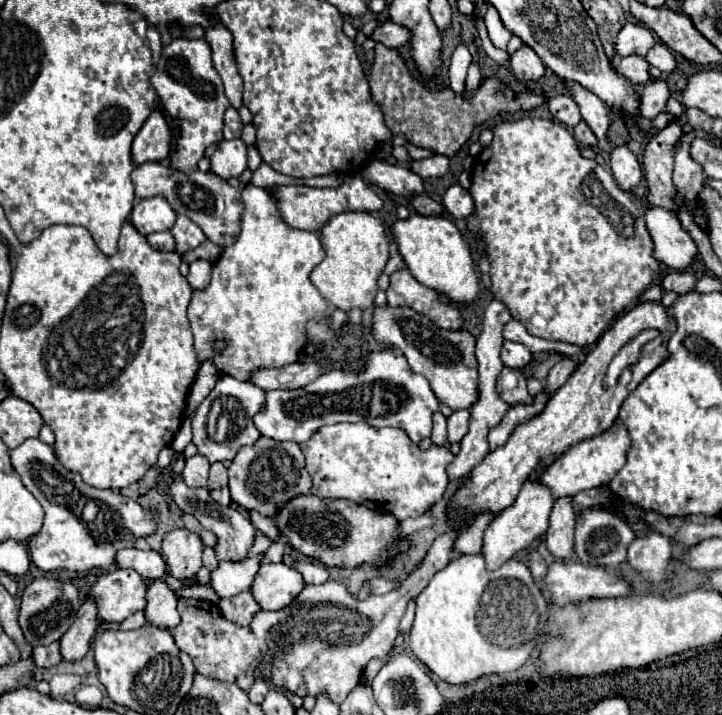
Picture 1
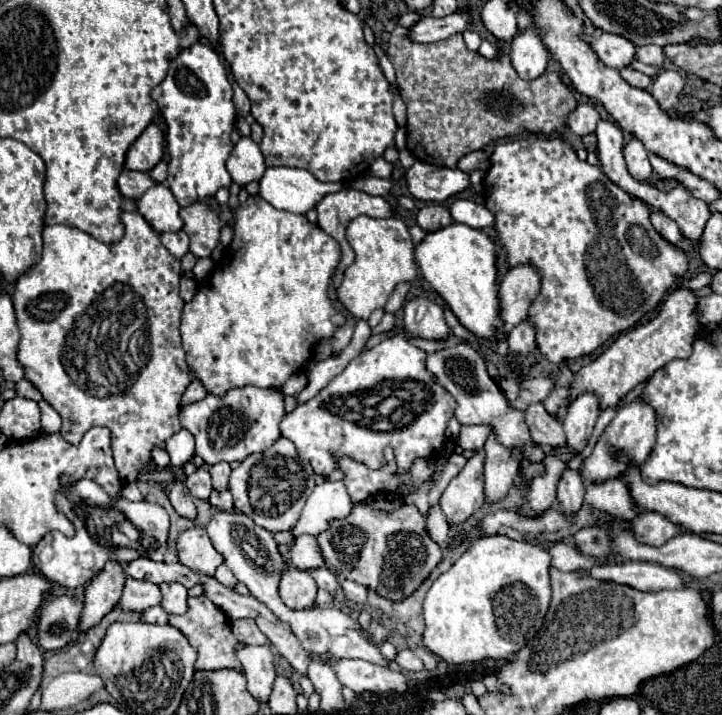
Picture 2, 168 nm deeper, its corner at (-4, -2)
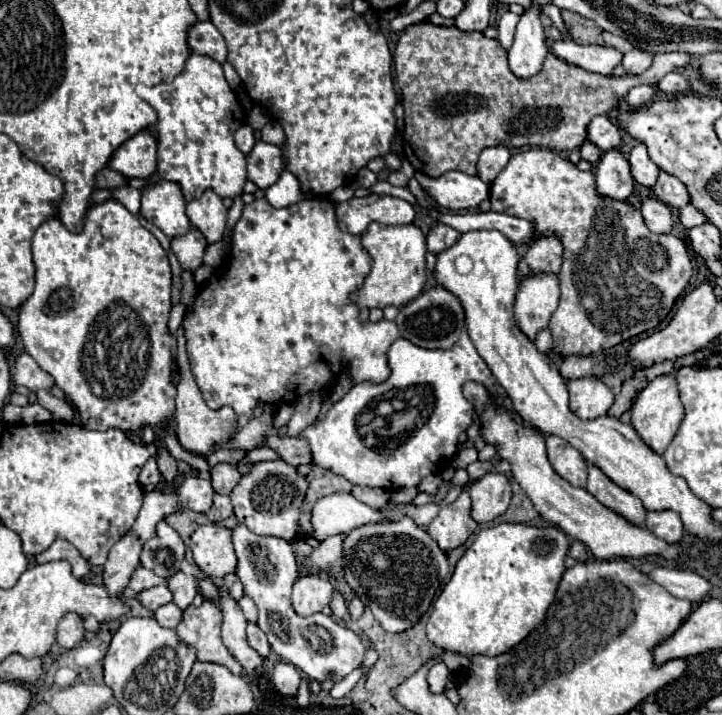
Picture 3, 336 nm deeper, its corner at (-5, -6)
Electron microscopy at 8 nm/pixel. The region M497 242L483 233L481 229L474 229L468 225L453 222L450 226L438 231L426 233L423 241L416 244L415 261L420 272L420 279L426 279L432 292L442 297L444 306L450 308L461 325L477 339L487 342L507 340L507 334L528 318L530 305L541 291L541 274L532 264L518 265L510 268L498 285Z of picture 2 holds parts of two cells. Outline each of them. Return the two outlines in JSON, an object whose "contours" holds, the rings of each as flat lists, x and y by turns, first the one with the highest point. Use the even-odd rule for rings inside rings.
{"contours":[[[453,222,450,226,438,231,426,233,423,241,416,244,415,261,420,272,420,279,426,279,432,292,442,297,444,306,450,308,461,325,477,339,487,342,507,340,504,323,500,318,501,307,499,298,497,242,483,233,481,229,474,229,468,225]],[[532,264,510,268,499,286,504,332,509,334,518,323,528,318,530,305,541,291,541,274]]]}

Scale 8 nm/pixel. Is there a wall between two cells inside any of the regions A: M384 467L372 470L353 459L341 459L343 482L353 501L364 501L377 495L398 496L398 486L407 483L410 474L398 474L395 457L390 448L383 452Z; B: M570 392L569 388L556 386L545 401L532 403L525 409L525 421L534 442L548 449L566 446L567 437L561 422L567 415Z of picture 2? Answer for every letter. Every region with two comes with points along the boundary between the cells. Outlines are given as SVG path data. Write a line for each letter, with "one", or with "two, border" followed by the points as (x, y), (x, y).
A: one
B: two, border (542, 402), (543, 408), (560, 422)

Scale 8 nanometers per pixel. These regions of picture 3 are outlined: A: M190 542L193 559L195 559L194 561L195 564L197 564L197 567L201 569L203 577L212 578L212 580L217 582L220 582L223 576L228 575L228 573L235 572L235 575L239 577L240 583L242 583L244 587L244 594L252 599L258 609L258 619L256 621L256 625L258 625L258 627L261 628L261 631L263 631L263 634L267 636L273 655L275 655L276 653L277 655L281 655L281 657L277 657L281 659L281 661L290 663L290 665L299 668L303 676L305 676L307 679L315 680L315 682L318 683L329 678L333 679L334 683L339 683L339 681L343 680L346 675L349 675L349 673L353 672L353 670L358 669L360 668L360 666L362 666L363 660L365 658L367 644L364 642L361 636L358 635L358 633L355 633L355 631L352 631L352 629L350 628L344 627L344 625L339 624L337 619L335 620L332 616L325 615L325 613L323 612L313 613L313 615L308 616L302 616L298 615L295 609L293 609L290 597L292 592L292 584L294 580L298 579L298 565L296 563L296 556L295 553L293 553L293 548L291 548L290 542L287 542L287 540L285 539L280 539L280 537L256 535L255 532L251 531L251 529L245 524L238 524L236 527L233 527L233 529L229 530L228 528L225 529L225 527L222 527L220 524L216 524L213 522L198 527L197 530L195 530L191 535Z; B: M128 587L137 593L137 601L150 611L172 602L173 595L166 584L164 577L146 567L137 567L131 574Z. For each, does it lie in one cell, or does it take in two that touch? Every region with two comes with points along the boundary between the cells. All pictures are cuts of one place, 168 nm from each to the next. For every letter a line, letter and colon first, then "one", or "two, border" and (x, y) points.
A: two, border (230, 530), (231, 545), (235, 555), (234, 571)
B: two, border (165, 584), (158, 584), (151, 588), (140, 590), (137, 593)

